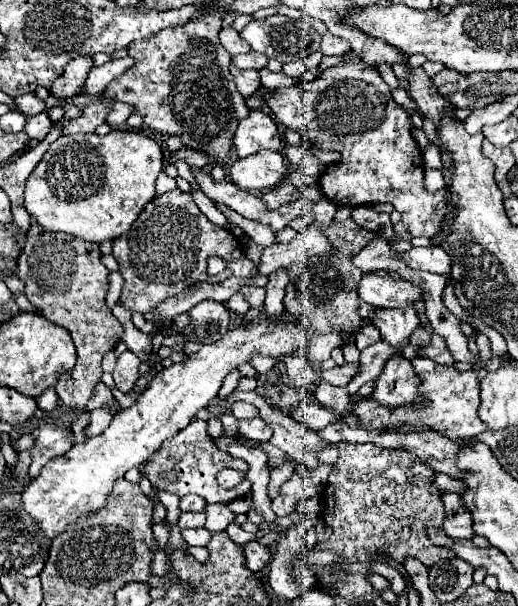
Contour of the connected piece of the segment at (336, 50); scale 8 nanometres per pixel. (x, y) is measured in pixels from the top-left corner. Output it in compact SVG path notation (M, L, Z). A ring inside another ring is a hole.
M329 32L323 36L323 42L321 42L321 52L325 56L339 56L339 54L345 54L349 52L351 48L347 46L347 42L343 42L341 38L337 36L331 36Z

